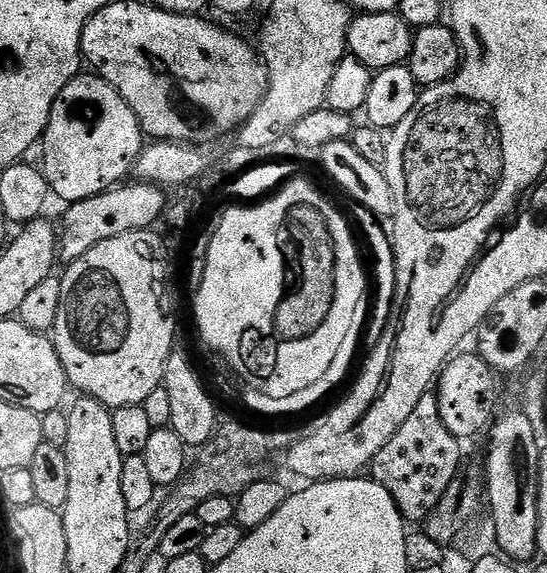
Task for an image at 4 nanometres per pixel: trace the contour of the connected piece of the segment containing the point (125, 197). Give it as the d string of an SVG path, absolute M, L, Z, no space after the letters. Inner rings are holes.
M133 180L128 184L118 184L112 190L104 190L102 194L96 194L87 200L68 203L64 207L65 215L61 218L61 226L59 222L60 261L68 264L79 260L79 256L91 252L95 244L111 236L150 229L160 219L166 201L167 194L162 187L154 186L151 182Z

